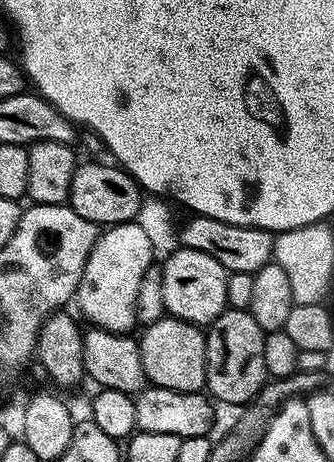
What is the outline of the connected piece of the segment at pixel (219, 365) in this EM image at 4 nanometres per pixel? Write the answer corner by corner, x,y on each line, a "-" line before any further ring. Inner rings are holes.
227,308
209,326
206,336
206,384
215,402
245,406
261,394
268,380
265,367
265,339
260,323
245,309

